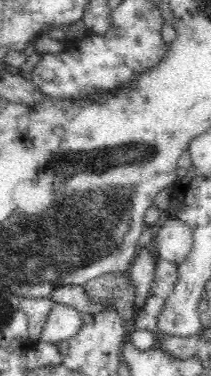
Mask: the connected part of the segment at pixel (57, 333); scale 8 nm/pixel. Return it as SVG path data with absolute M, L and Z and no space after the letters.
M54 303L37 342L55 343L68 340L81 330L81 314L75 307Z

